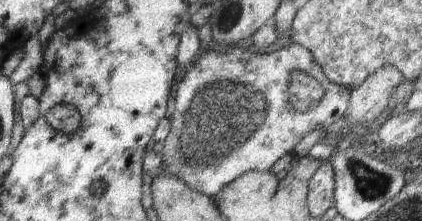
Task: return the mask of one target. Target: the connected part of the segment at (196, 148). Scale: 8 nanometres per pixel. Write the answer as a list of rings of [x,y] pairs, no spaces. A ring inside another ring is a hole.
[[[294,42],[262,54],[247,49],[247,43],[228,48],[211,45],[192,63],[176,88],[171,131],[159,153],[162,158],[160,171],[181,178],[189,187],[211,197],[220,194],[224,186],[231,185],[247,172],[272,170],[284,154],[292,154],[292,150],[312,132],[314,126],[327,127],[330,120],[340,118],[349,105],[347,87],[328,80],[313,58],[312,51]],[[295,71],[309,74],[323,90],[319,103],[305,113],[300,112],[290,100],[289,90]]]

